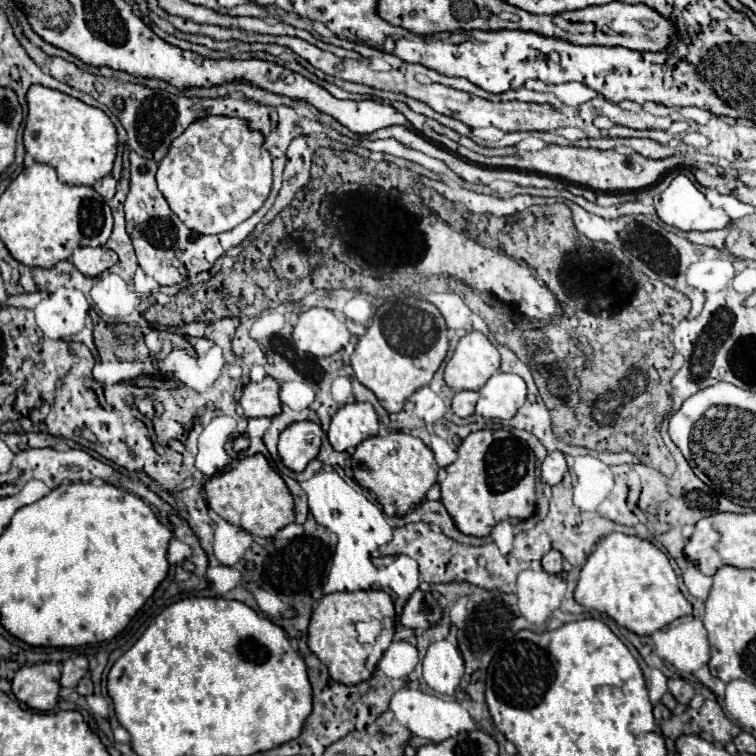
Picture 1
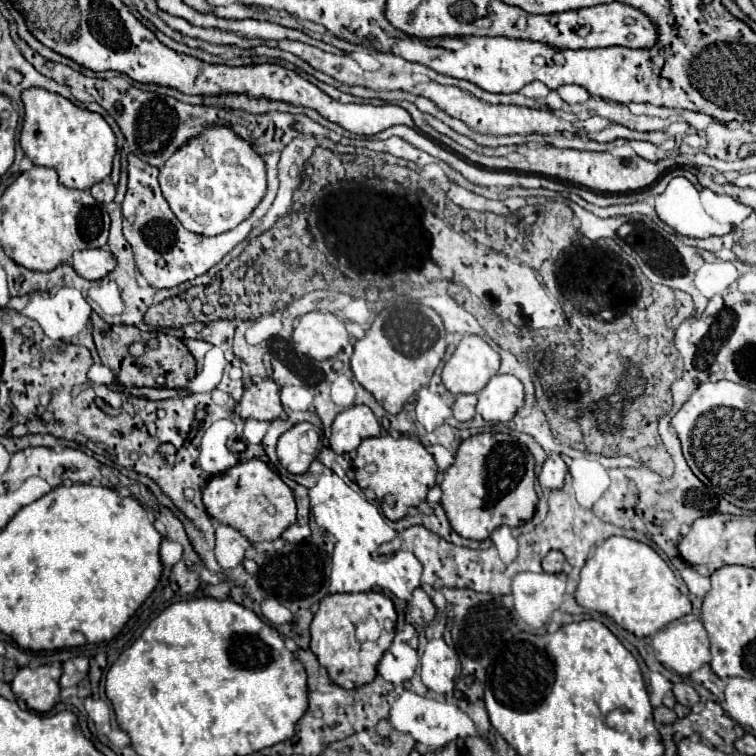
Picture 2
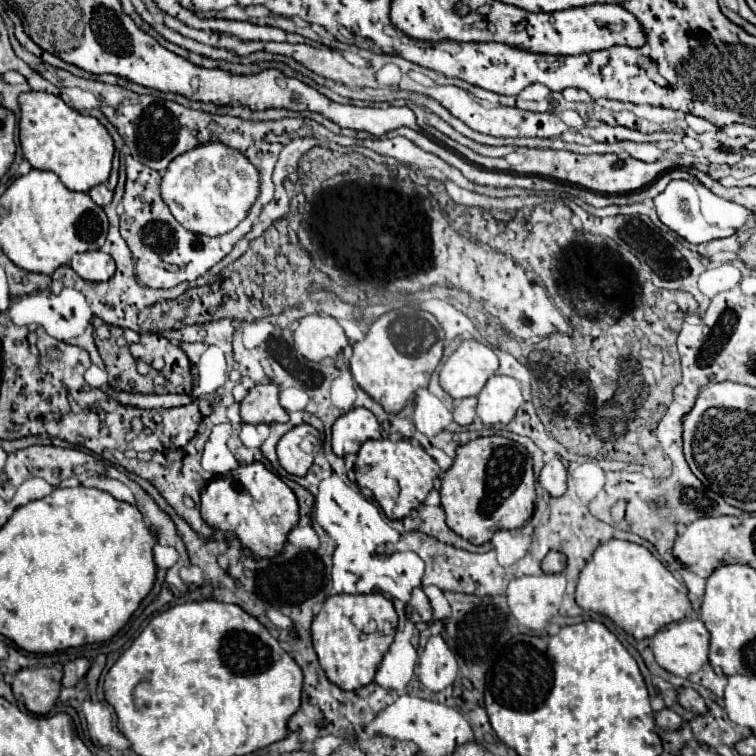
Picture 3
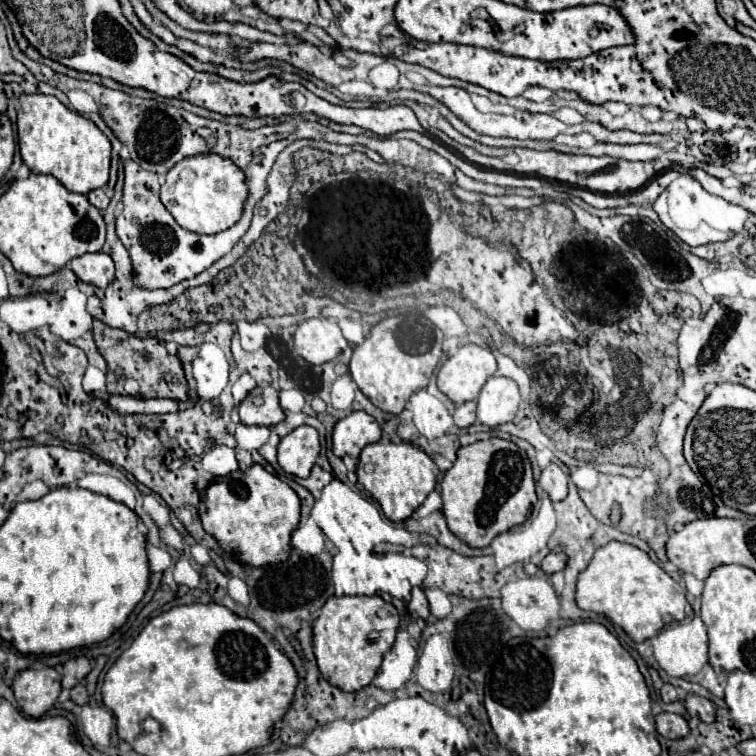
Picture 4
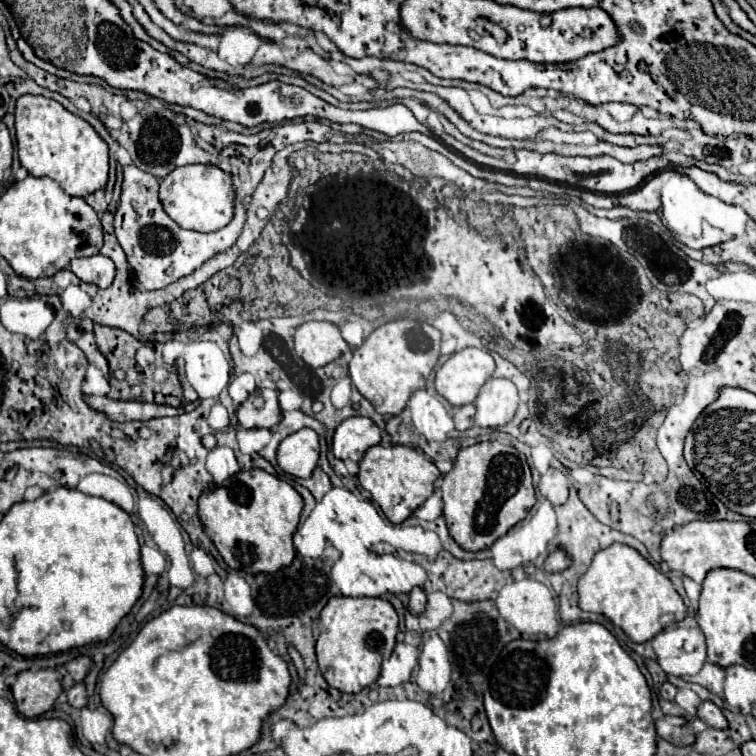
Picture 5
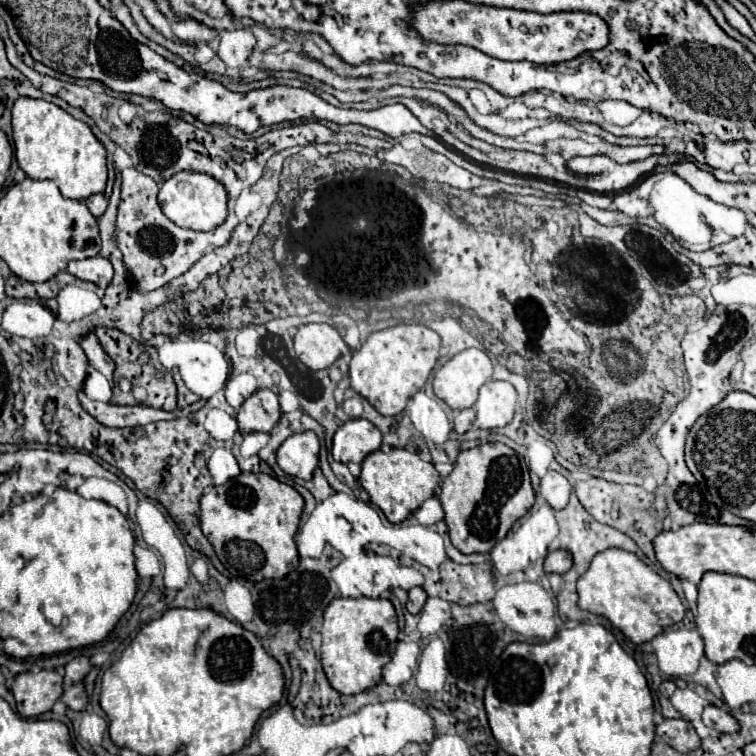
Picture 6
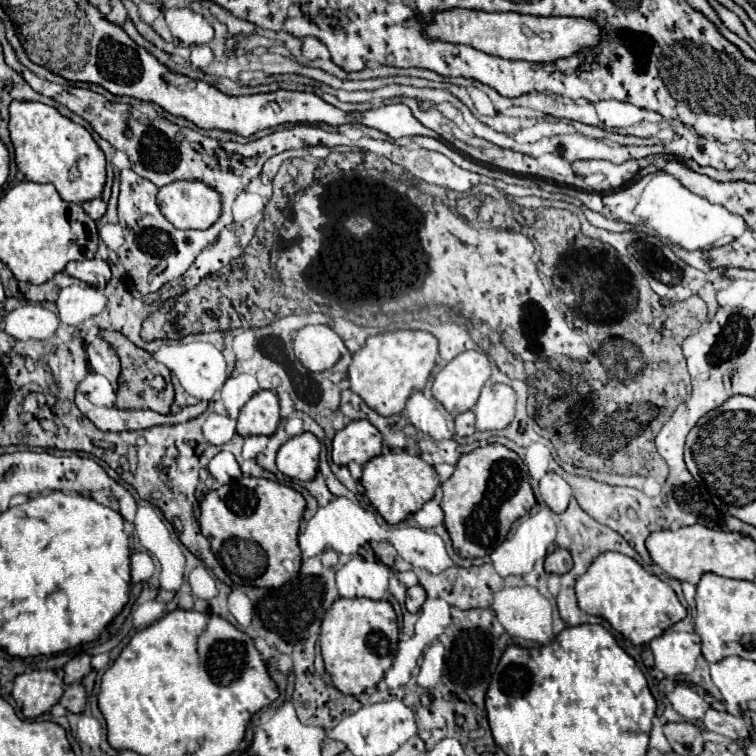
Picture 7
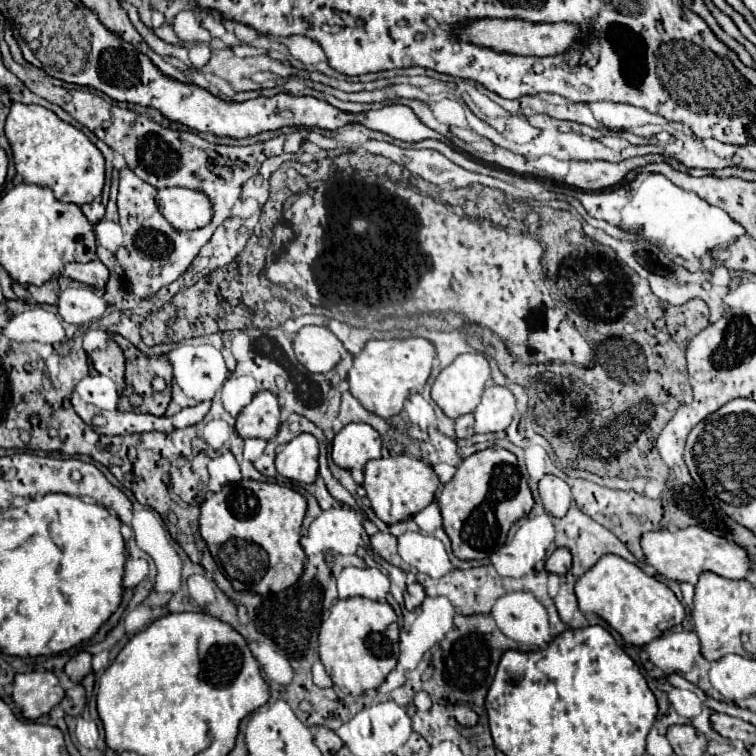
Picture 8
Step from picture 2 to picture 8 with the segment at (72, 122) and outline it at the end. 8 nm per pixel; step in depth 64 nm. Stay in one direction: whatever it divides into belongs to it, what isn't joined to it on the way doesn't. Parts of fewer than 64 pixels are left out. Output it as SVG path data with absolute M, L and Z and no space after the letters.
M14 102L6 118L6 136L12 146L16 172L26 184L48 186L60 202L86 204L100 198L104 188L104 156L76 126L60 120L40 104Z

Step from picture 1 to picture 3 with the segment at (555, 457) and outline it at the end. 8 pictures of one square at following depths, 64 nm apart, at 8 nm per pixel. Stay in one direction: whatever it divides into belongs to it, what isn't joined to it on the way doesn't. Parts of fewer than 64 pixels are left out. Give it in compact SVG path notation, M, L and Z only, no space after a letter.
M558 456L544 464L538 482L550 496L562 496L566 492L566 468Z

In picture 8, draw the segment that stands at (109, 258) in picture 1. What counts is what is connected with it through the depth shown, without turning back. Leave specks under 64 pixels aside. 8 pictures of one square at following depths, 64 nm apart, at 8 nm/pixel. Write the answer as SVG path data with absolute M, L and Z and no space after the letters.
M90 260L90 262L84 262L84 264L82 262L68 264L64 268L64 276L102 290L106 286L106 282L108 282L110 272L108 272L108 268L100 260Z

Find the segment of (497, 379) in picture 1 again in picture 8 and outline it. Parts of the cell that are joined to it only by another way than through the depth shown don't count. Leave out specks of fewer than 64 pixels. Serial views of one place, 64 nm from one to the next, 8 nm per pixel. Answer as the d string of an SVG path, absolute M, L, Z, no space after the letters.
M486 386L480 404L474 410L474 432L502 432L510 426L516 398L506 386Z

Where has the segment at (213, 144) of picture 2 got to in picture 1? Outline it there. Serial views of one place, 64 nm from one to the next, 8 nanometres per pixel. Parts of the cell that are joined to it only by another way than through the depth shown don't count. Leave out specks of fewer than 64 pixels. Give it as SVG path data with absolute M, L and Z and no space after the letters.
M214 116L194 120L178 138L172 140L166 158L158 164L158 190L170 204L172 212L198 234L220 234L248 220L268 198L272 188L272 156L264 148L264 134L254 130L246 118Z

